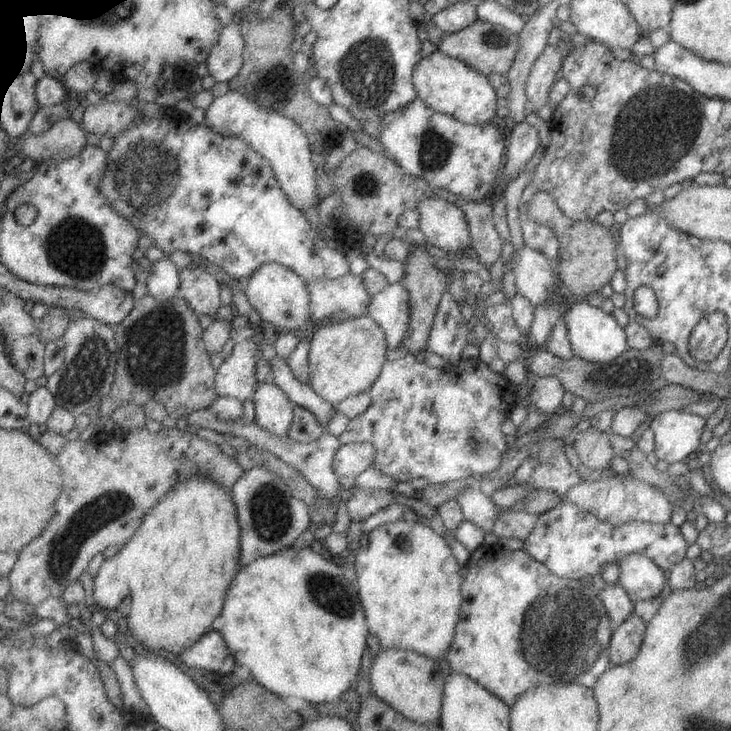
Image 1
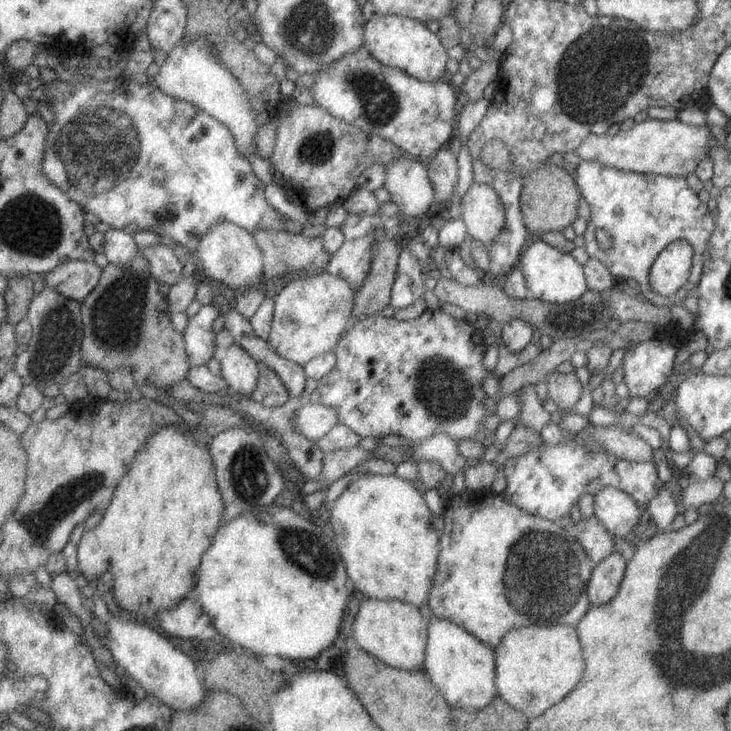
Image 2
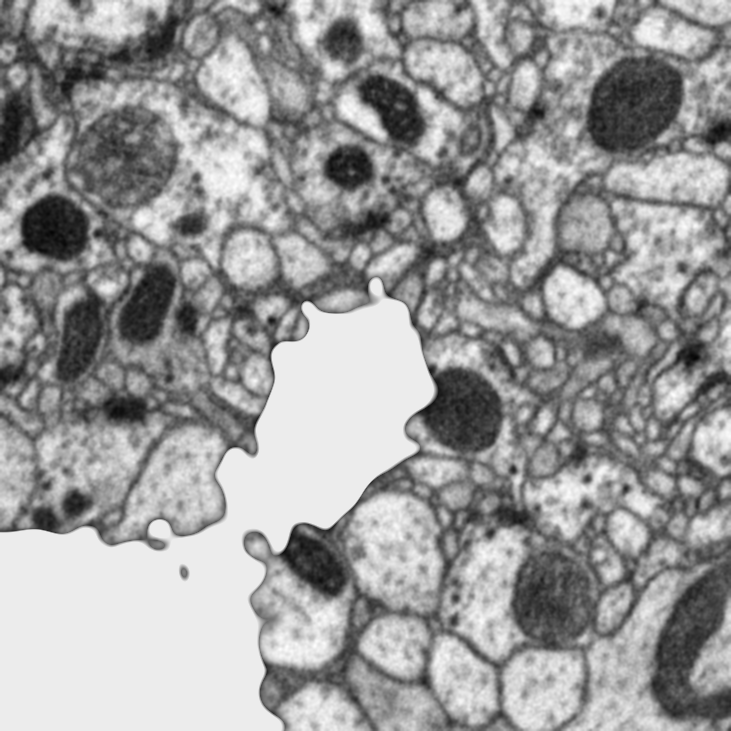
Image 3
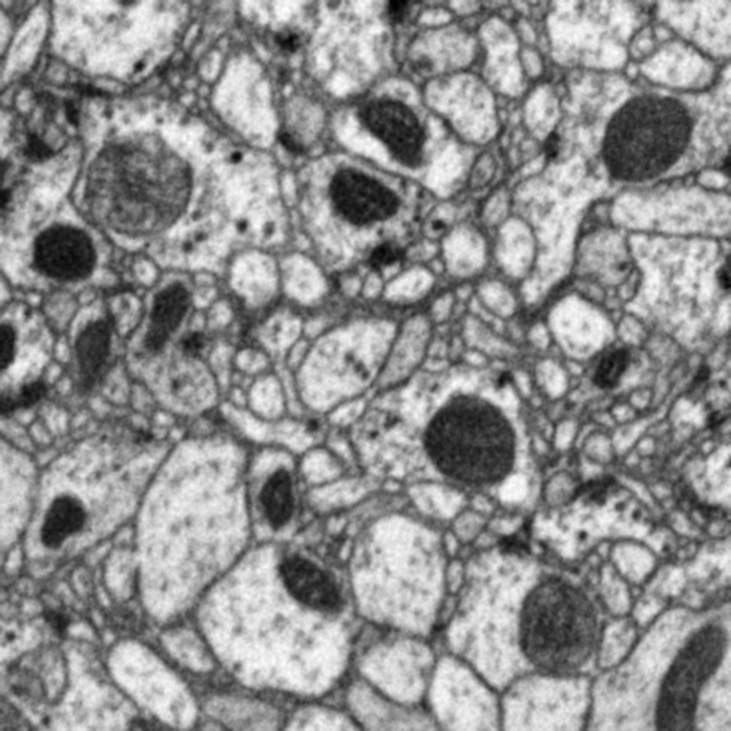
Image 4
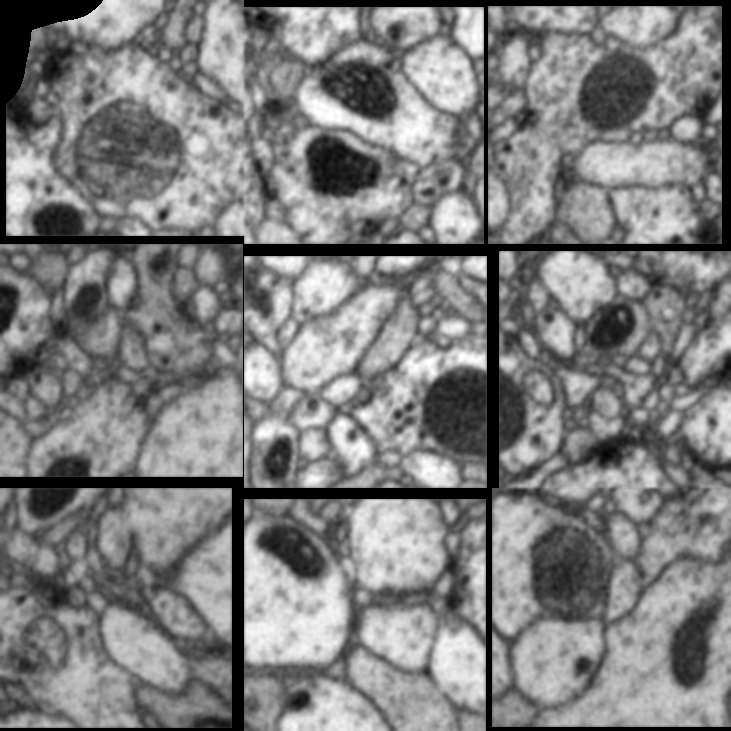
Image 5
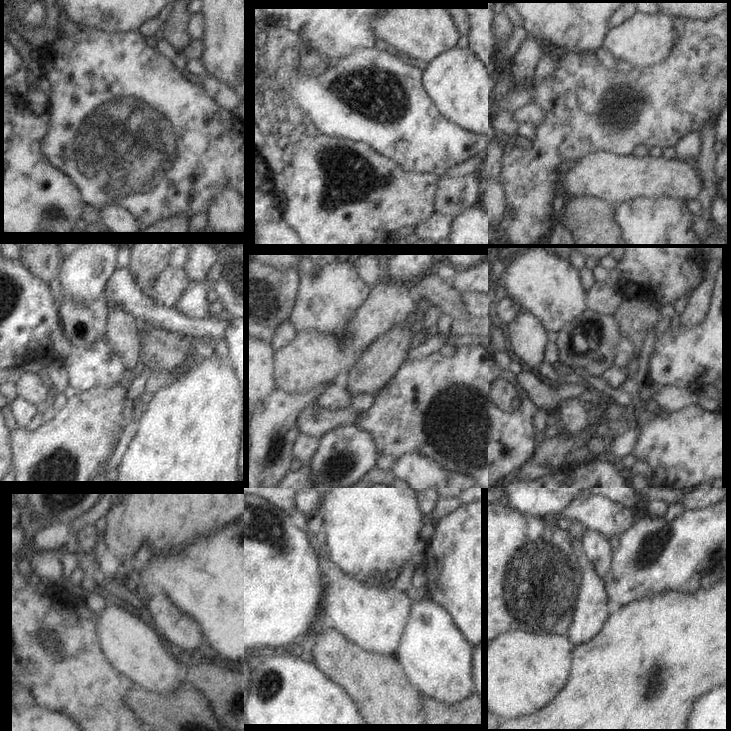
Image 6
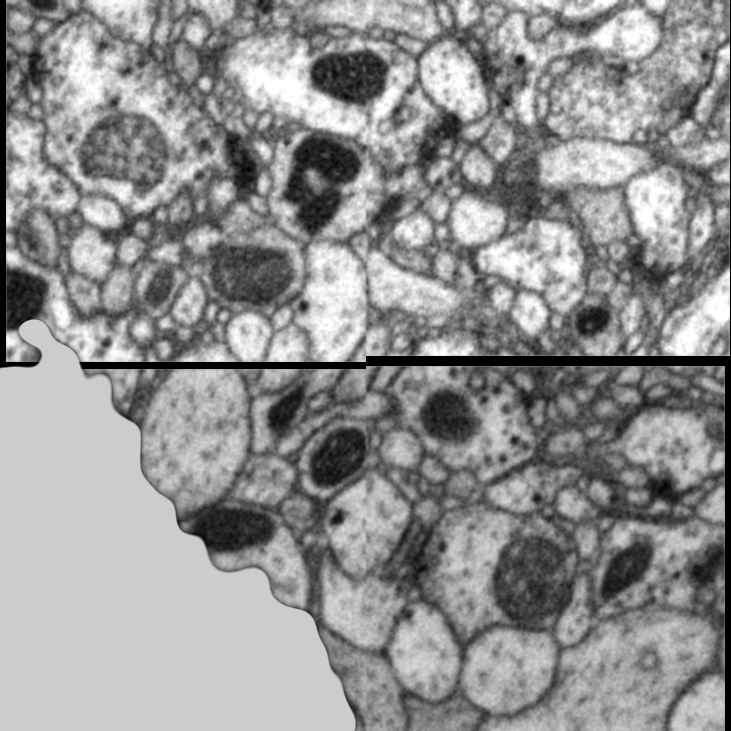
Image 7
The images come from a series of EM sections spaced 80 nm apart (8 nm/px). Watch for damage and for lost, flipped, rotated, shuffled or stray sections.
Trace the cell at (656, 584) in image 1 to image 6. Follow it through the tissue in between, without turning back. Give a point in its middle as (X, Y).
(599, 514)

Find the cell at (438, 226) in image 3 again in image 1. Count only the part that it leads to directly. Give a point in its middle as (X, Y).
(442, 224)

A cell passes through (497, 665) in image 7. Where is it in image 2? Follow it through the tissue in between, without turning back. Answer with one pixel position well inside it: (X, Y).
(535, 667)

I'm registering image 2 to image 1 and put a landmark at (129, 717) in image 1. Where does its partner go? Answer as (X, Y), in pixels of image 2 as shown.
(120, 692)

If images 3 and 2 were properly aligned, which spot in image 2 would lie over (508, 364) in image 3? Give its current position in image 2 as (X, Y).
(485, 341)

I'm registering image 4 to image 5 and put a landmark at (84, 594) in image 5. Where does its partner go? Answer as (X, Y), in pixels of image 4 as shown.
(87, 620)

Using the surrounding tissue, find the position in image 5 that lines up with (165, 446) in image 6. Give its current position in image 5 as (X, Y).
(177, 443)

